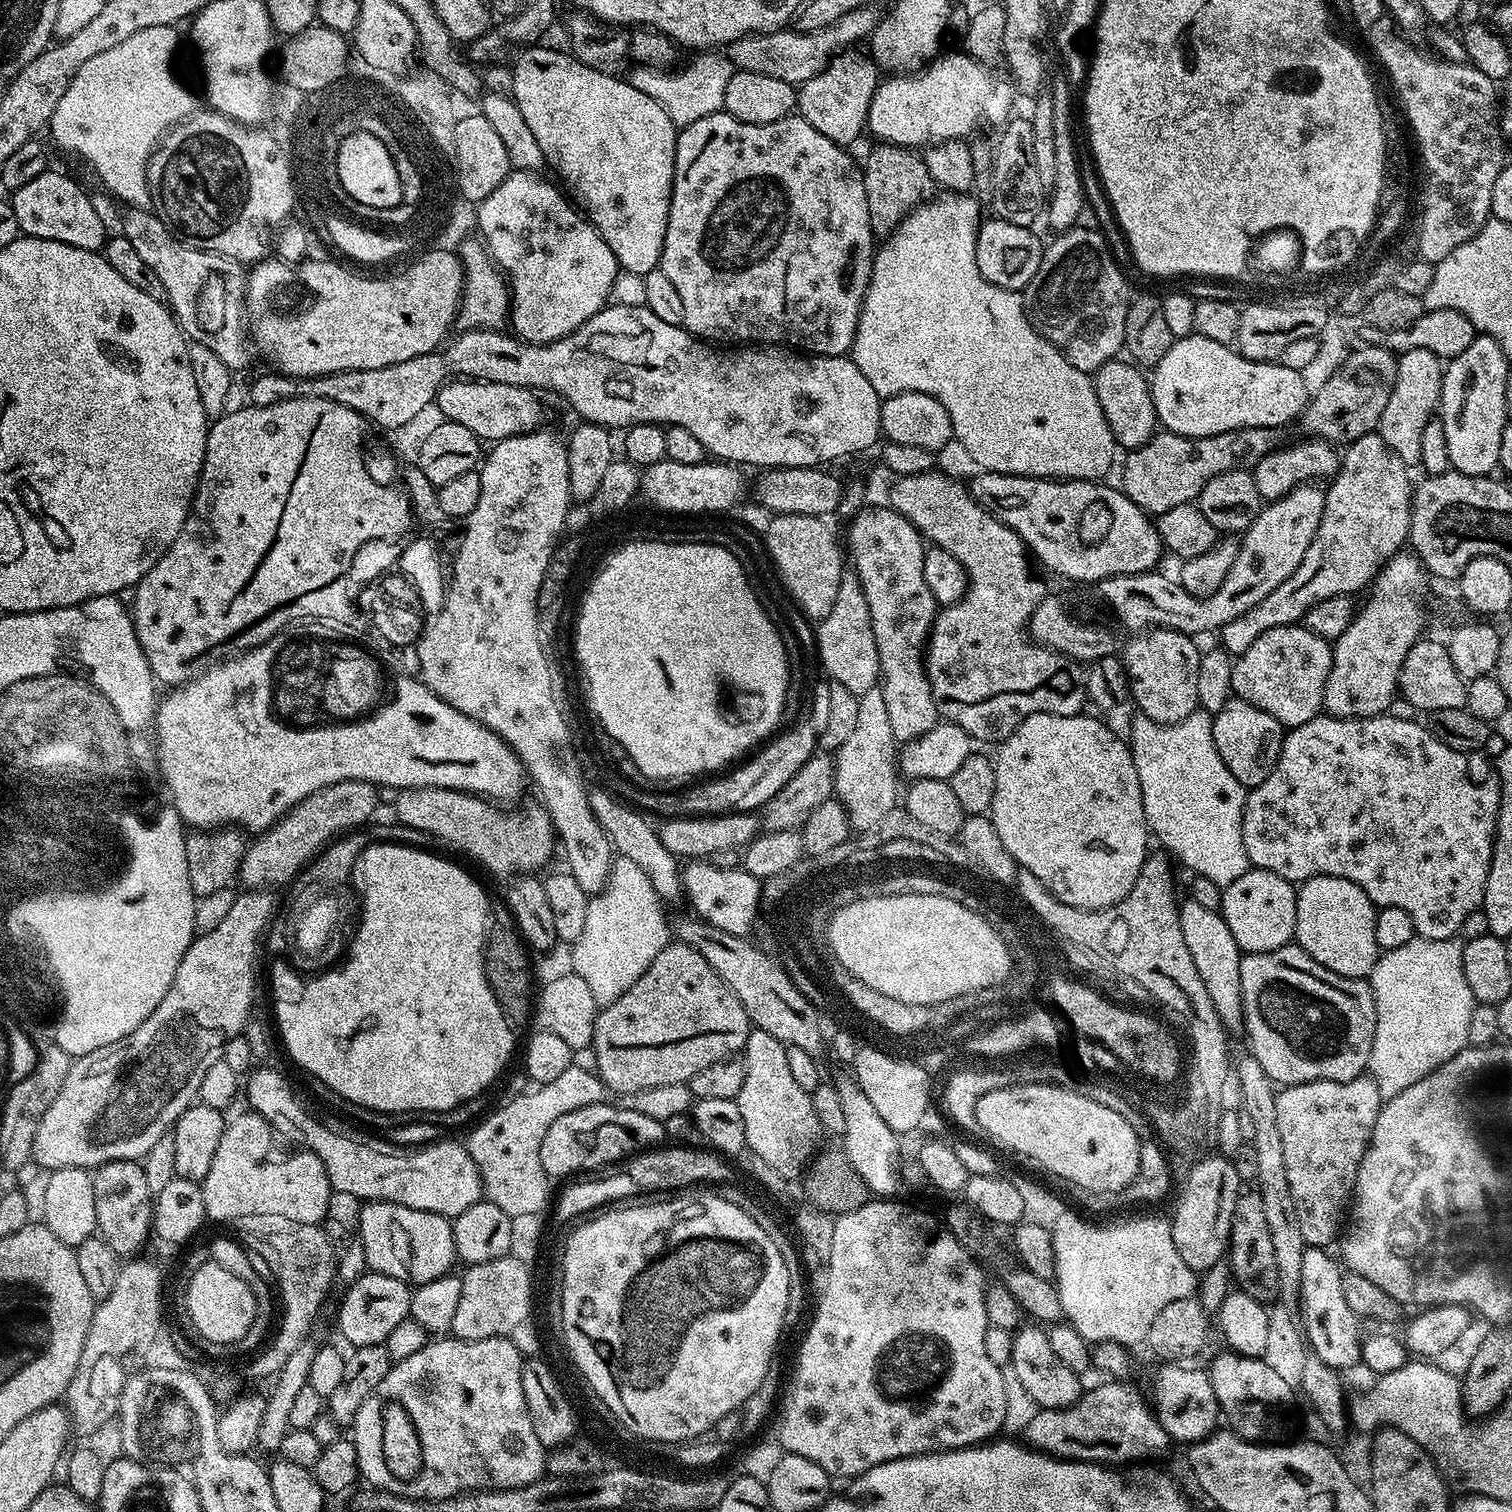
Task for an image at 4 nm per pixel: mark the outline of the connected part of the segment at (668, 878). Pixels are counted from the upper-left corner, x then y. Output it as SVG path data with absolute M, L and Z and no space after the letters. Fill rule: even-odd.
M603 788L589 791L588 801L599 825L602 826L619 857L637 863L647 874L656 897L663 903L670 904L683 899L683 873L680 862L660 840L659 831L646 820L648 819L637 809L622 803Z

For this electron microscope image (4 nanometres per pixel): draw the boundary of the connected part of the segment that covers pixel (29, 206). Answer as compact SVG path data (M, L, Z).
M49 170L38 174L38 178L11 193L10 203L21 233L26 236L57 240L82 250L100 252L110 235L109 229L104 229L104 220L92 205L91 198L80 189L78 181L71 180L64 172Z

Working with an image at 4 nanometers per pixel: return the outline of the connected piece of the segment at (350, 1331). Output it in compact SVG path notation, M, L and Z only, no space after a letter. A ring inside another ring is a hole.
M368 1270L347 1285L344 1301L340 1304L340 1332L352 1348L384 1344L398 1322L409 1319L412 1288L398 1278Z

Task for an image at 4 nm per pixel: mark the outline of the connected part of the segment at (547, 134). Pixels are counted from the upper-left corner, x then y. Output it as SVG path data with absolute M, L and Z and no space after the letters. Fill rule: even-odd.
M528 46L516 60L516 65L512 68L512 89L510 95L515 100L518 110L522 110L522 118L526 118L526 123L530 125L530 130L534 133L534 139L538 141L538 147L542 150L547 167L553 168L558 175L564 179L563 187L570 193L571 199L586 213L589 222L596 227L598 234L614 250L614 258L621 269L633 272L636 278L642 278L650 270L659 268L662 246L666 238L666 222L670 214L670 198L672 197L672 183L674 182L674 158L676 157L676 138L678 126L670 122L670 114L654 102L654 98L642 94L642 90L634 90L634 86L627 79L620 76L602 74L598 70L590 70L582 61L567 51L559 52L556 48L536 48L540 46Z

